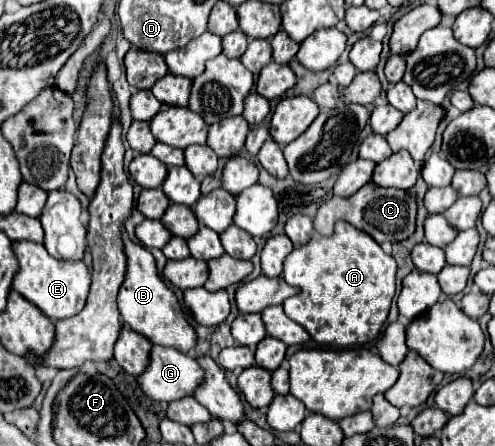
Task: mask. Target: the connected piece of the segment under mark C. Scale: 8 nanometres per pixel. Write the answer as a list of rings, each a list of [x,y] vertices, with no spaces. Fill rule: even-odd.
[[[369,182],[363,188],[359,188],[353,196],[347,198],[333,196],[325,204],[321,204],[313,218],[313,226],[321,236],[331,236],[335,222],[345,220],[355,228],[363,230],[365,234],[373,236],[375,242],[383,244],[383,242],[407,240],[415,232],[415,216],[417,216],[417,202],[413,196],[409,196],[407,190],[379,188],[373,182]]]

